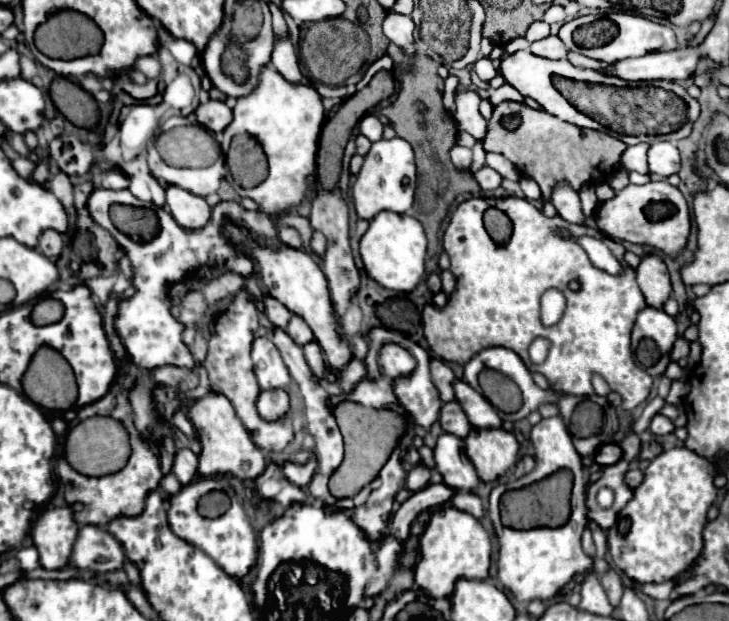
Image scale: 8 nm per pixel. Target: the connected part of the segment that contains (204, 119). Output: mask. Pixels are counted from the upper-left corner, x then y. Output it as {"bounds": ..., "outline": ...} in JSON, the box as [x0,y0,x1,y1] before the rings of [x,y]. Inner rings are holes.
{"bounds":[195,100,233,132],"outline":[[[209,100],[205,104],[199,104],[195,110],[195,116],[197,116],[197,122],[211,132],[225,130],[233,120],[231,108],[221,100]]]}

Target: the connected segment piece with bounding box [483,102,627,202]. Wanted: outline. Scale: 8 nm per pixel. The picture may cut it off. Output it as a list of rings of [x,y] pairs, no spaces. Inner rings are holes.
[[[501,102],[493,108],[491,116],[491,132],[483,138],[483,148],[487,152],[503,154],[523,176],[535,180],[541,188],[541,200],[551,202],[551,194],[555,184],[561,180],[569,182],[573,190],[579,190],[583,184],[601,184],[607,182],[617,170],[621,162],[621,154],[625,152],[625,144],[607,134],[607,168],[605,168],[605,134],[597,130],[585,130],[573,124],[567,124],[545,110],[533,110],[527,104],[519,102]],[[517,114],[521,118],[521,126],[517,130],[507,130],[503,126],[505,116]]]

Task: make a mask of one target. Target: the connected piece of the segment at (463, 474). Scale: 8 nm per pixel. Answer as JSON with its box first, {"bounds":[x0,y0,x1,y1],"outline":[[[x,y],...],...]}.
{"bounds":[435,434,479,490],"outline":[[[441,434],[435,446],[435,464],[443,476],[443,482],[453,490],[473,490],[479,484],[479,476],[465,456],[463,440],[453,434]]]}

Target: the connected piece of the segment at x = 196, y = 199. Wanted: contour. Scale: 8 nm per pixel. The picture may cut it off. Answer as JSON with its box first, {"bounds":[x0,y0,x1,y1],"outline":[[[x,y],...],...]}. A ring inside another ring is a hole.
{"bounds":[167,186,211,228],"outline":[[[167,186],[167,210],[173,214],[179,226],[183,228],[201,228],[207,224],[211,216],[211,206],[205,202],[205,198],[185,192],[177,186]]]}

